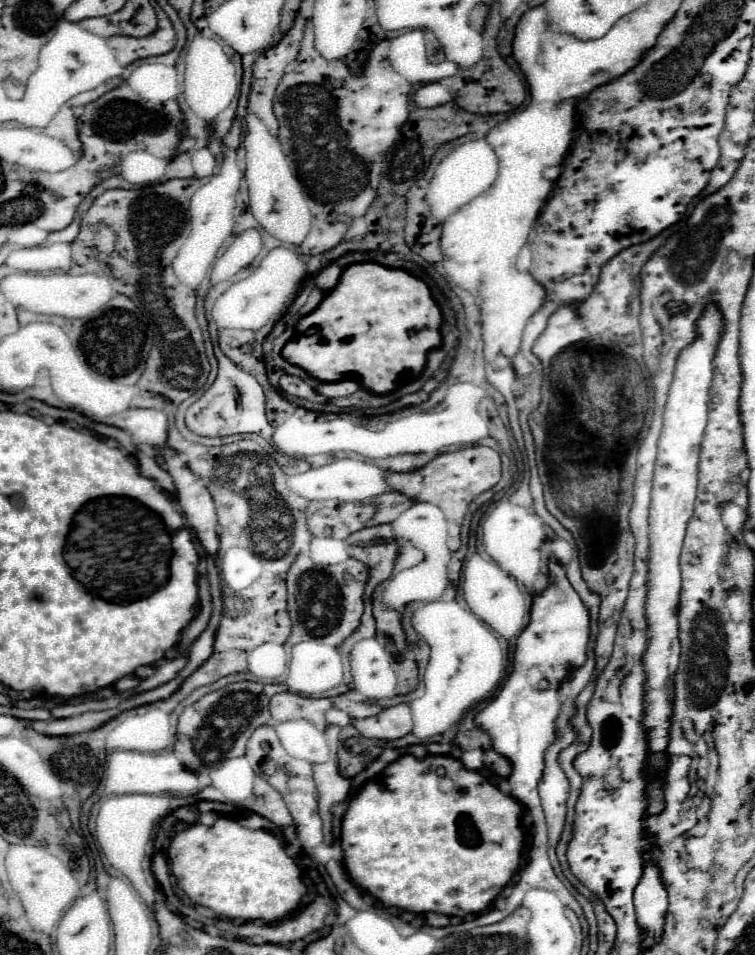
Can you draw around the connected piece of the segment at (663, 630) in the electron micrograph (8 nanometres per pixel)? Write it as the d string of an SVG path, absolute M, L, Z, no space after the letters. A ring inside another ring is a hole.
M710 301L696 321L696 337L678 353L674 379L668 391L668 401L664 407L664 427L658 439L658 457L652 487L650 505L650 575L648 575L648 599L646 599L646 619L648 619L648 649L644 653L646 669L646 713L644 725L650 729L648 763L654 771L666 765L666 745L674 697L674 673L680 659L678 641L678 595L680 595L680 551L686 531L686 523L694 511L696 499L696 475L698 475L698 455L700 441L706 429L710 383L714 373L714 355L718 341L724 331L724 315L718 303Z

